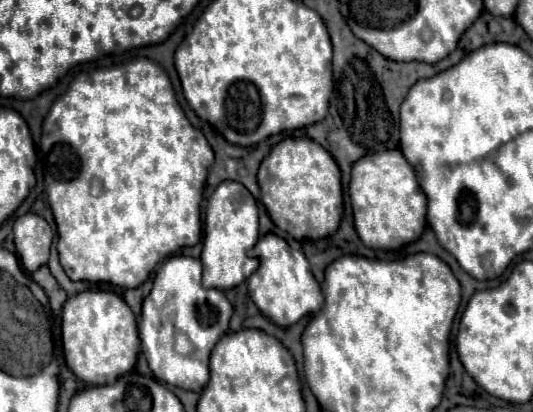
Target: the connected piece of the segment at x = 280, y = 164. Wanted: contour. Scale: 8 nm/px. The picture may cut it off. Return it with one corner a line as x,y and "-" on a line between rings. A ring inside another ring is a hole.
284,138
258,170
262,204
272,222
296,240
320,240
338,230
342,218
342,182
334,158
310,138

